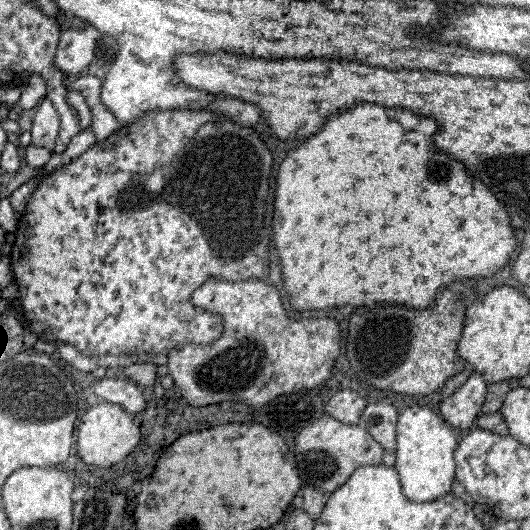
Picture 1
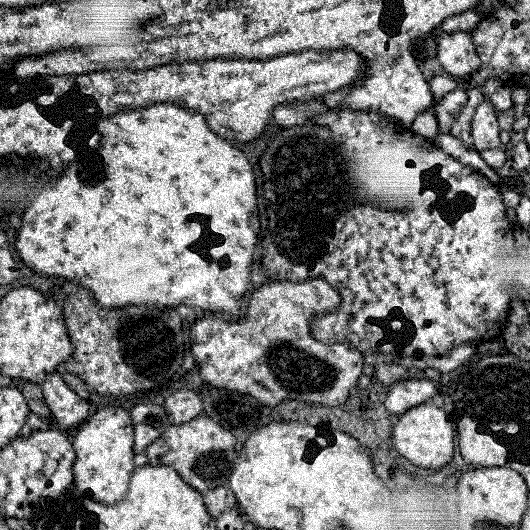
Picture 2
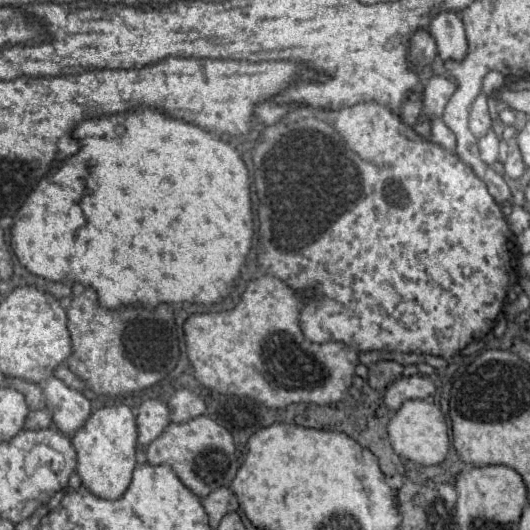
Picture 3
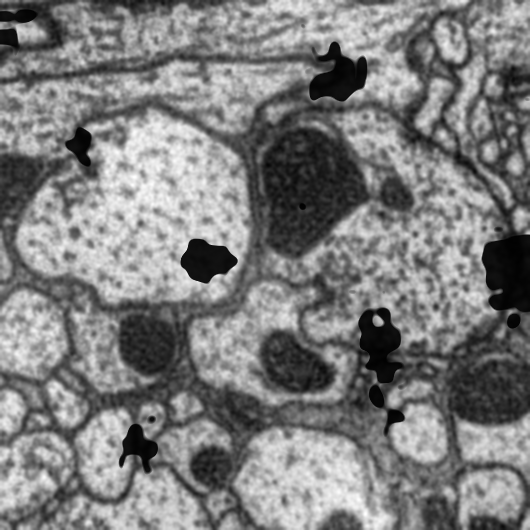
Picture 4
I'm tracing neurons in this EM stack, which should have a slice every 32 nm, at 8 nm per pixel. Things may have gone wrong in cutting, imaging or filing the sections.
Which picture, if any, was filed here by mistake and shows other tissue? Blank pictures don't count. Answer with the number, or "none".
none

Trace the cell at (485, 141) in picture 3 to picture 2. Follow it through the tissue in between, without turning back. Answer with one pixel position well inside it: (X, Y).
(495, 159)

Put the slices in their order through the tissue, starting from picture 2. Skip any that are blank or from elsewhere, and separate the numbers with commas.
2, 1, 4, 3

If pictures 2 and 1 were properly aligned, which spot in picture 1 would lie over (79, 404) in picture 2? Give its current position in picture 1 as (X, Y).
(450, 404)

